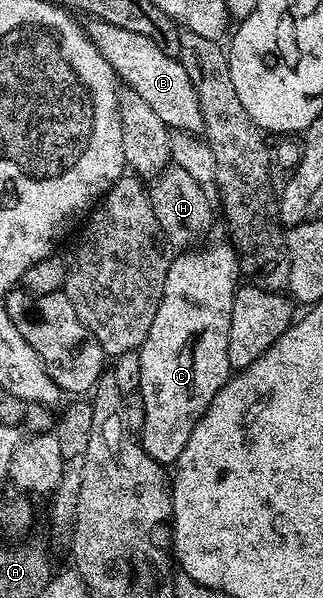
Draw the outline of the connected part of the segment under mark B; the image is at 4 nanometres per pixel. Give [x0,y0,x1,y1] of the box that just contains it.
[86,21,204,135]

